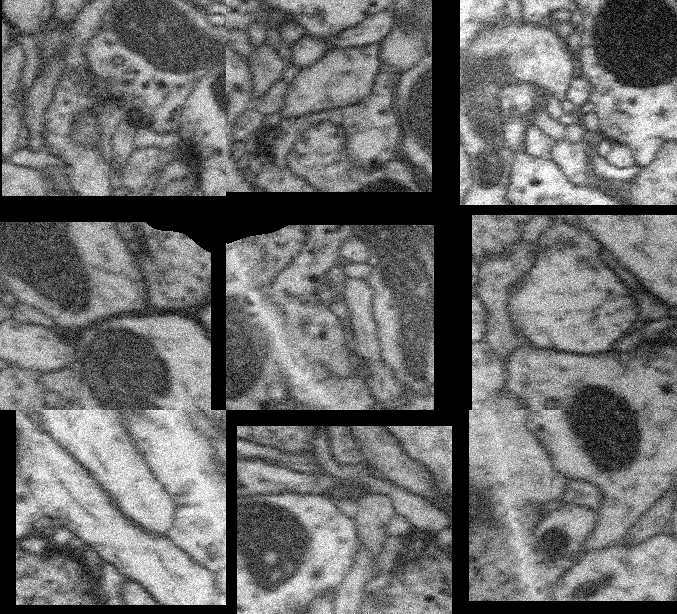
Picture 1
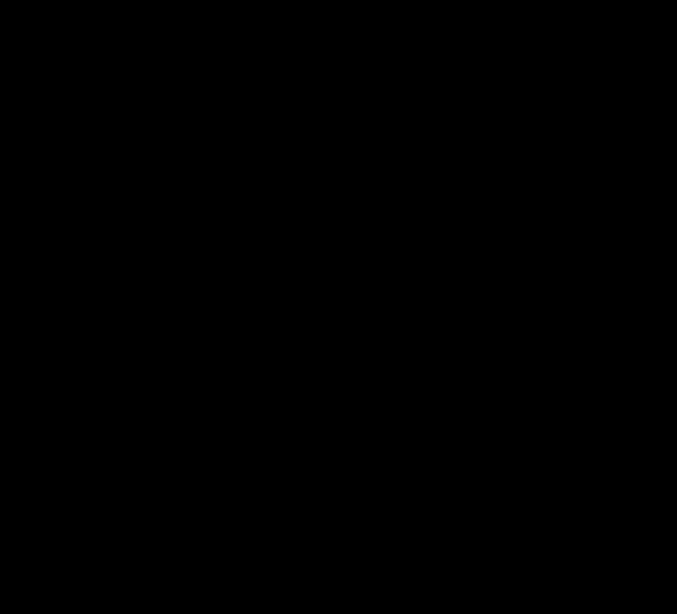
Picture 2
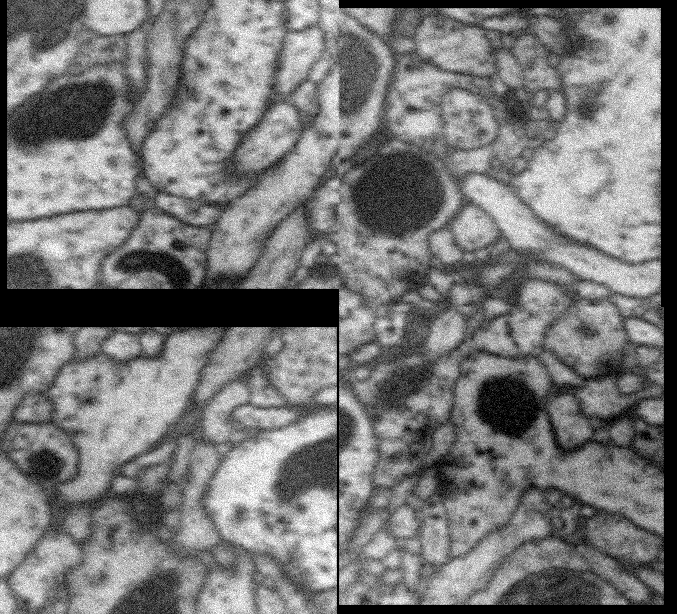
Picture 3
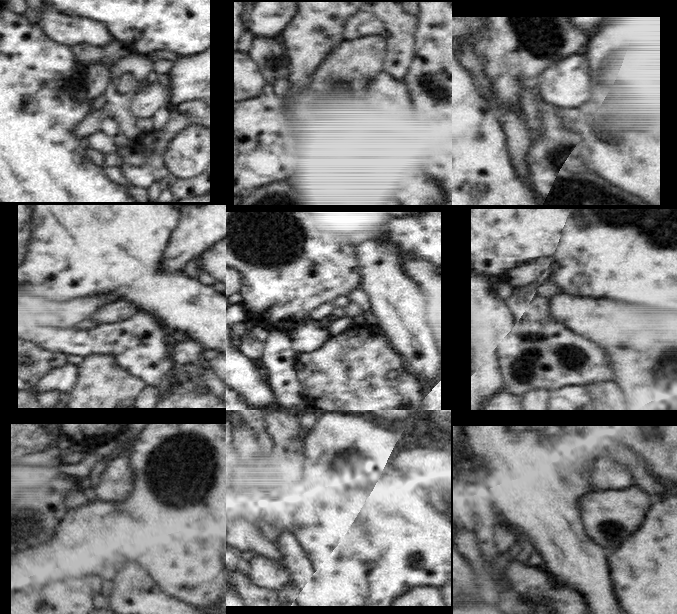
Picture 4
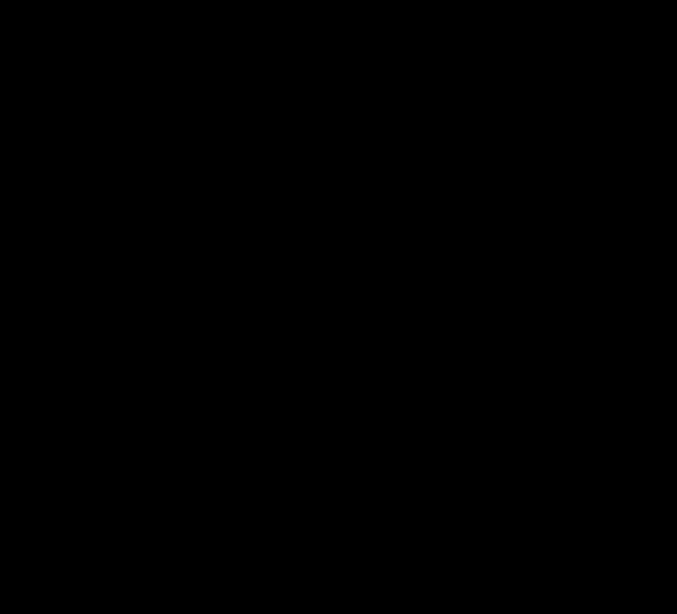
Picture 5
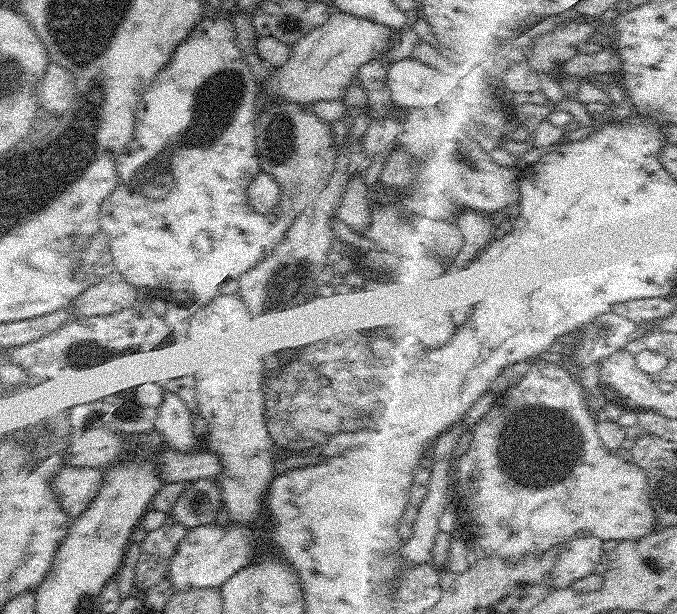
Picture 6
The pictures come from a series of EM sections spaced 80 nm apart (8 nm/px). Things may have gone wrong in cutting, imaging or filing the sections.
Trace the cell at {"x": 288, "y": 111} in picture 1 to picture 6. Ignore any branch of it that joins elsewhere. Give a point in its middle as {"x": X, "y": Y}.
{"x": 413, "y": 84}

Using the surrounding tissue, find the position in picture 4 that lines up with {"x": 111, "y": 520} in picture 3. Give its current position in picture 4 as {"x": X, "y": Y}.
{"x": 548, "y": 588}

